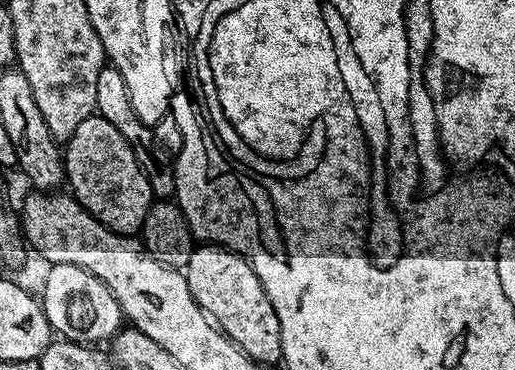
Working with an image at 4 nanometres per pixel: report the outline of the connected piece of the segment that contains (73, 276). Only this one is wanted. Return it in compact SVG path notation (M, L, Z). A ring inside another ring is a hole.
M53 264L46 274L40 301L55 335L83 344L106 344L123 329L124 319L116 296L104 284L96 280L92 272L76 268L76 264ZM103 342L103 343L102 343Z

